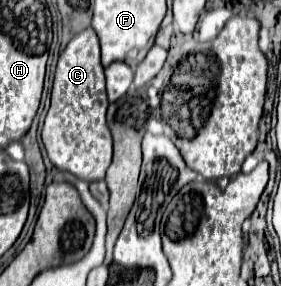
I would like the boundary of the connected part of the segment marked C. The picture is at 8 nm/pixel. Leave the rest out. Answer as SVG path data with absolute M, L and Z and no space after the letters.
M88 27L66 45L56 65L52 103L42 129L42 141L54 167L68 171L88 183L104 179L112 161L112 135L106 125L106 109L108 99L104 87L104 67L100 63L98 35L92 27Z

